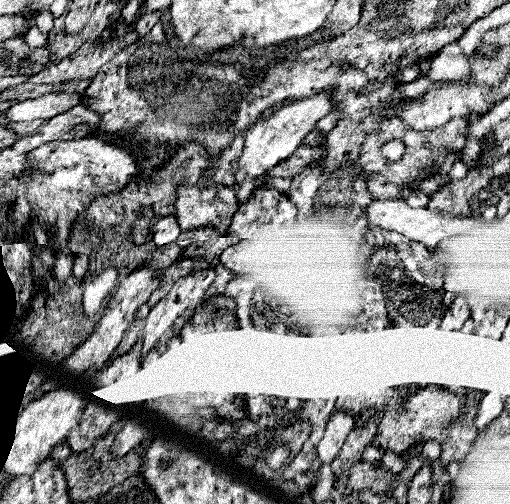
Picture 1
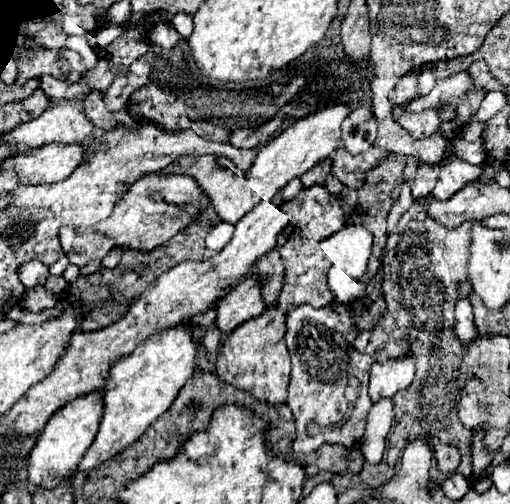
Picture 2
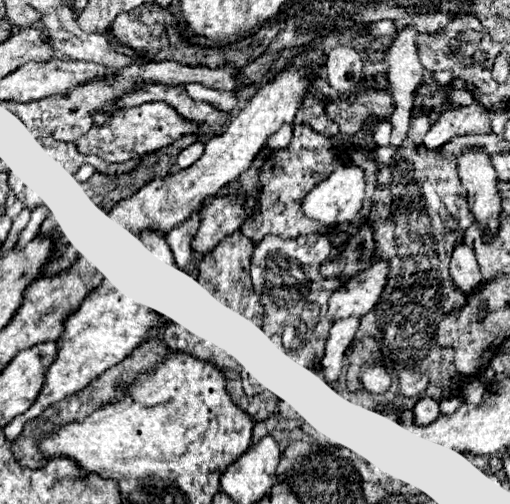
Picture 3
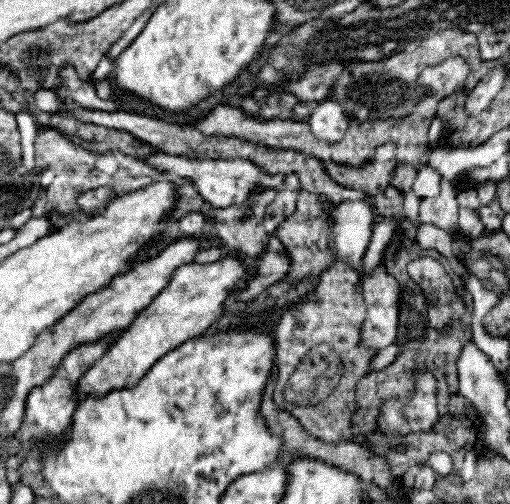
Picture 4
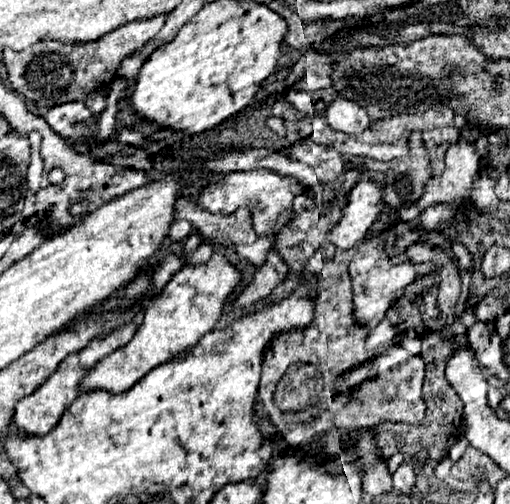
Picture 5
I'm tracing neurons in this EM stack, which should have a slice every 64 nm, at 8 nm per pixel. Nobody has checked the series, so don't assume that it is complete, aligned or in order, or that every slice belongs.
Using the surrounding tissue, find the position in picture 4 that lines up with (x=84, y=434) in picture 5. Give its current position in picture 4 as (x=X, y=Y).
(x=98, y=429)

